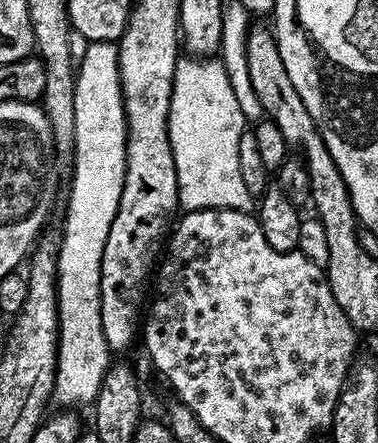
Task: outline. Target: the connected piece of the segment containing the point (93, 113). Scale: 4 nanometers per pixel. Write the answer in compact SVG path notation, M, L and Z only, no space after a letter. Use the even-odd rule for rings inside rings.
M91 41L84 46L85 54L80 54L79 64L75 69L75 143L73 144L73 186L69 189L69 206L65 209L65 234L59 237L57 251L57 318L59 319L59 339L57 340L57 378L53 388L52 400L61 407L77 407L96 401L97 392L105 372L111 364L111 350L105 341L101 326L101 260L103 259L103 243L107 243L107 231L111 227L111 219L115 219L115 211L119 207L119 195L123 191L125 178L125 104L121 102L121 77L117 74L117 45L111 41Z

